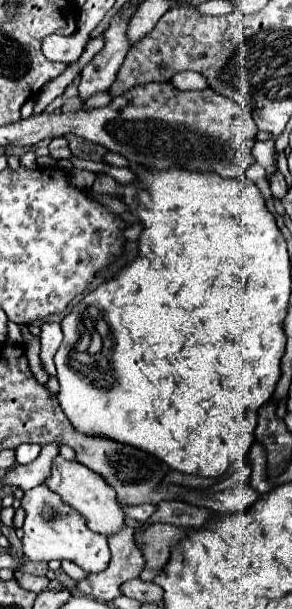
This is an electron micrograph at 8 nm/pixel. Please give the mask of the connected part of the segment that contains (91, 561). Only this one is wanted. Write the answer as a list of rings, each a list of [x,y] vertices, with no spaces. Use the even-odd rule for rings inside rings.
[[[35,486],[25,492],[21,498],[21,508],[25,510],[23,522],[23,558],[35,562],[49,562],[49,560],[71,560],[81,566],[85,572],[101,572],[109,564],[111,552],[107,546],[107,538],[103,534],[93,532],[85,518],[73,510],[69,504],[61,500],[55,492],[47,486]]]

